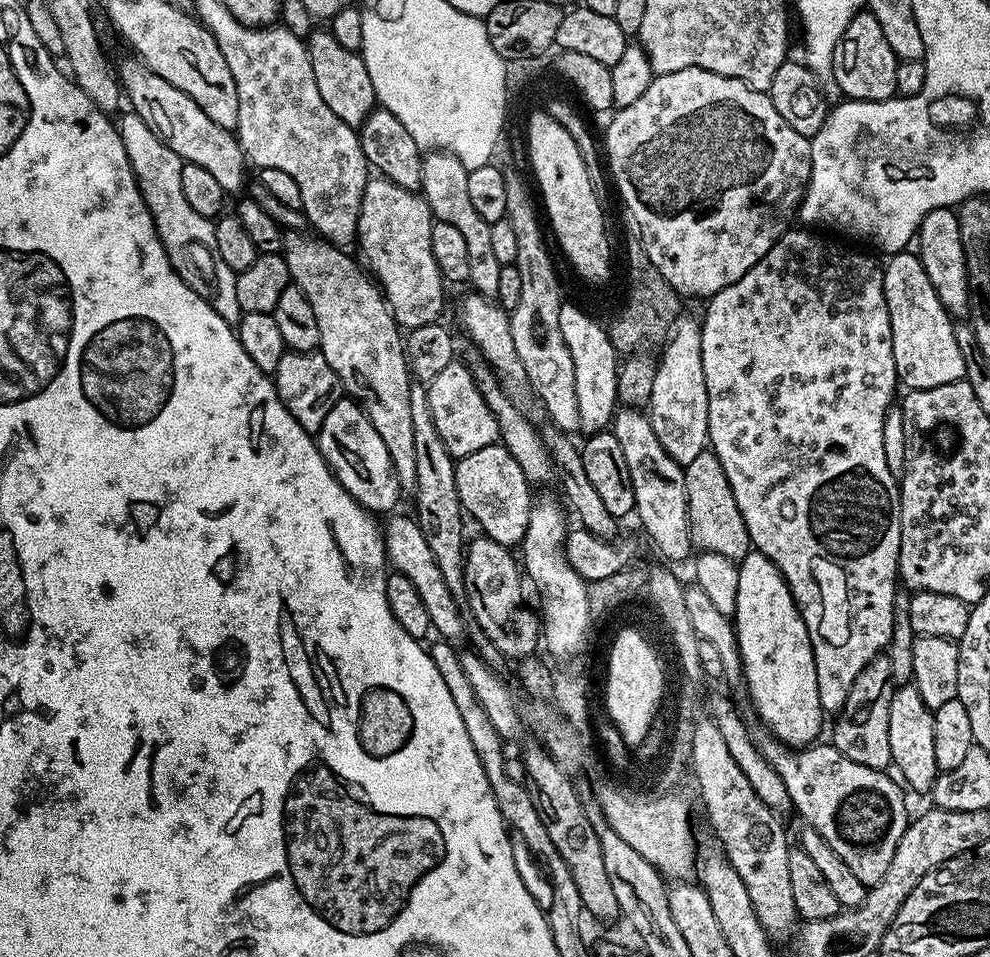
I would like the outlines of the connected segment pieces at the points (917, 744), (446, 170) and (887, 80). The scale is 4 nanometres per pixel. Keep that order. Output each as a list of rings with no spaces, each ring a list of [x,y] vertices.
[[[909,682],[899,685],[890,698],[890,754],[894,768],[900,771],[899,779],[909,784],[916,792],[931,793],[932,784],[938,775],[934,762],[933,709],[922,702],[916,685]]]
[[[432,150],[424,156],[422,162],[422,186],[420,192],[424,201],[430,206],[433,217],[436,220],[455,226],[466,241],[468,260],[470,262],[470,274],[468,284],[482,296],[495,298],[498,294],[498,282],[502,279],[502,265],[498,257],[494,255],[494,238],[492,226],[486,222],[486,218],[474,211],[474,205],[470,202],[470,185],[466,183],[468,169],[462,166],[458,158],[454,158],[451,152]]]
[[[862,10],[854,18],[850,18],[850,26],[846,26],[846,34],[834,46],[834,78],[838,82],[841,93],[849,100],[867,100],[875,102],[878,100],[891,100],[897,95],[896,90],[896,55],[894,50],[890,50],[886,37],[882,34],[882,25],[878,23],[878,18],[866,10]]]

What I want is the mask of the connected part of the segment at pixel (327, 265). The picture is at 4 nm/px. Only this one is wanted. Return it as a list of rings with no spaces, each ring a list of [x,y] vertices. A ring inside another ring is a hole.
[[[285,231],[282,255],[292,275],[291,283],[299,286],[302,294],[310,298],[310,306],[314,306],[314,318],[318,318],[320,335],[318,350],[326,358],[326,362],[330,362],[334,374],[338,374],[345,393],[359,403],[364,414],[370,418],[374,430],[378,430],[382,442],[386,442],[386,450],[390,450],[390,462],[394,462],[394,470],[398,474],[401,493],[415,493],[418,469],[414,455],[414,425],[410,419],[410,390],[414,380],[408,367],[406,340],[402,329],[392,317],[388,302],[375,279],[364,268],[359,263],[356,265],[344,253],[347,251],[343,247],[330,244],[315,235],[308,235],[304,232]]]

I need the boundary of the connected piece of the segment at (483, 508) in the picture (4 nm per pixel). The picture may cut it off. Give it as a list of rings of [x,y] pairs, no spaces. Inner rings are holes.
[[[503,443],[485,446],[466,458],[456,460],[456,481],[460,507],[471,519],[473,516],[480,523],[479,531],[483,535],[509,546],[519,545],[523,541],[534,503],[533,489],[526,474],[522,474],[522,466],[518,466],[514,454],[510,454]]]

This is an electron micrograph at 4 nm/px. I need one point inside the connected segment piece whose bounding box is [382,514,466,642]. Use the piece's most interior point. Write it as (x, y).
(405, 549)

